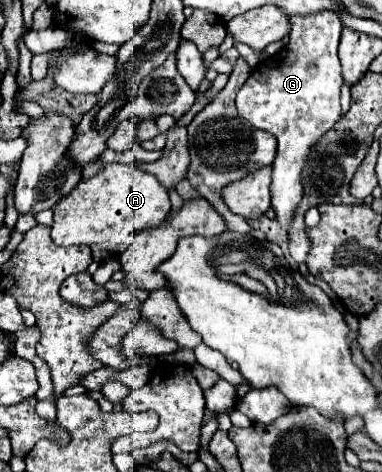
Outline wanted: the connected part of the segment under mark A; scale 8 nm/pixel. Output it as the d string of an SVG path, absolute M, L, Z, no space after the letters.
M107 164L97 176L77 184L55 208L55 222L51 238L59 246L87 244L93 250L95 262L107 262L119 258L127 246L131 246L135 230L157 226L167 218L171 202L161 182L139 170L135 164Z

